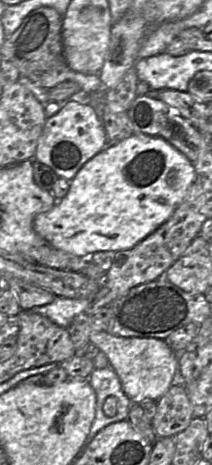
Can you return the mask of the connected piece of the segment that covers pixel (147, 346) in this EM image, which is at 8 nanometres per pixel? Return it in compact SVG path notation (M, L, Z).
M81 319L75 320L68 329L87 335L89 341L106 355L109 366L119 377L122 389L132 403L159 400L178 377L179 352L175 352L164 339L114 336L107 331L93 329Z

